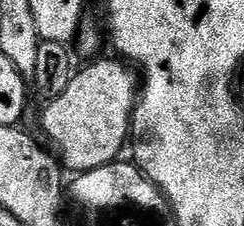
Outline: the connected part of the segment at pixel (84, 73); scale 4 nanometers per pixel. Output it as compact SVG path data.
M121 59L94 60L86 69L78 68L67 91L48 102L41 113L41 125L61 156L60 164L74 174L86 173L118 160L121 148L131 137L133 108L139 96L138 74Z

